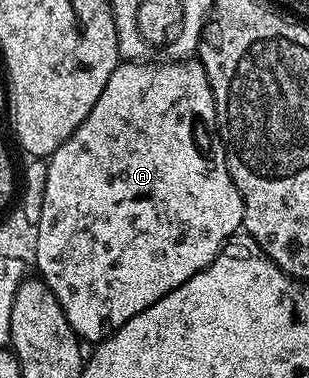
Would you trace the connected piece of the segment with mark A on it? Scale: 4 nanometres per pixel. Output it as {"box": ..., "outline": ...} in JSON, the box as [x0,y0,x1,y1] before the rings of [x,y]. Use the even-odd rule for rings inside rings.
{"box":[34,59,243,343],"outline":[[[166,59],[160,65],[146,65],[146,60],[138,61],[124,60],[109,75],[109,83],[105,83],[105,91],[93,103],[93,111],[53,151],[47,161],[47,178],[45,179],[45,195],[43,196],[43,206],[41,207],[41,219],[39,220],[36,243],[36,257],[34,268],[38,276],[57,295],[57,303],[65,311],[65,319],[73,327],[73,331],[84,342],[98,343],[111,336],[116,329],[121,328],[133,315],[145,311],[157,299],[169,295],[175,288],[181,287],[197,271],[201,271],[208,263],[219,254],[219,250],[240,232],[243,223],[243,200],[233,183],[233,179],[227,170],[227,158],[222,155],[207,158],[200,151],[195,143],[195,123],[198,117],[214,118],[215,100],[213,91],[207,82],[207,76],[203,70],[203,65],[198,59]]]}

